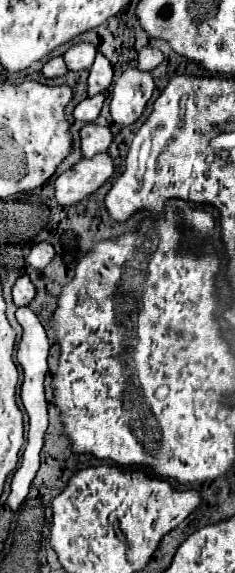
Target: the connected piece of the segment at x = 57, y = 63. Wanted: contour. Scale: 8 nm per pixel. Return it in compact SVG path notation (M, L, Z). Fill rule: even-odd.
M56 56L52 60L48 60L44 66L42 66L42 74L46 78L56 78L56 76L64 76L68 72L66 64L64 64L64 58L62 56Z

